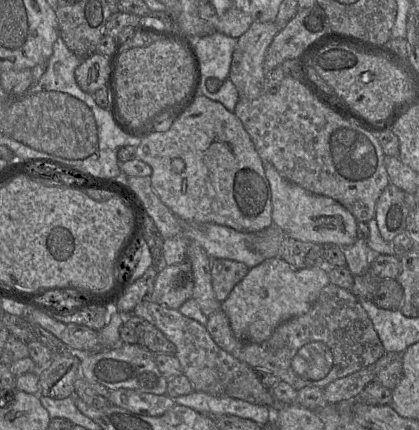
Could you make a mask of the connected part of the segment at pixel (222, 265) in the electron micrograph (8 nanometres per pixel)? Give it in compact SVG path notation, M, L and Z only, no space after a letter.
M211 259L211 280L219 302L227 299L233 288L247 275L249 268L242 262Z

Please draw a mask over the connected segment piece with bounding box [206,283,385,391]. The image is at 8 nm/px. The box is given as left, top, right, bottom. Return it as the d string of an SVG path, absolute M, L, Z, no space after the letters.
M332 283L321 290L319 297L307 313L283 322L274 330L270 338L262 343L250 343L236 338L228 316L221 309L208 316L206 329L221 349L252 369L269 371L297 391L304 387L325 388L337 379L376 363L385 353L373 324L359 300L349 290Z

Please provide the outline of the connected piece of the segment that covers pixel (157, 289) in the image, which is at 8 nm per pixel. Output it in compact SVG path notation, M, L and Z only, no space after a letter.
M186 259L183 263L166 266L159 271L152 292L148 293L144 300L178 310L185 301L192 298L193 289L192 267L191 263Z

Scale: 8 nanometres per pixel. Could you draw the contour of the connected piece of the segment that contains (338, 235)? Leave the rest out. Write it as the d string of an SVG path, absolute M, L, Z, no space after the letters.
M263 161L265 176L269 182L273 225L289 238L320 245L331 243L338 247L352 245L358 238L355 217L332 198L315 195L284 179L276 168Z

